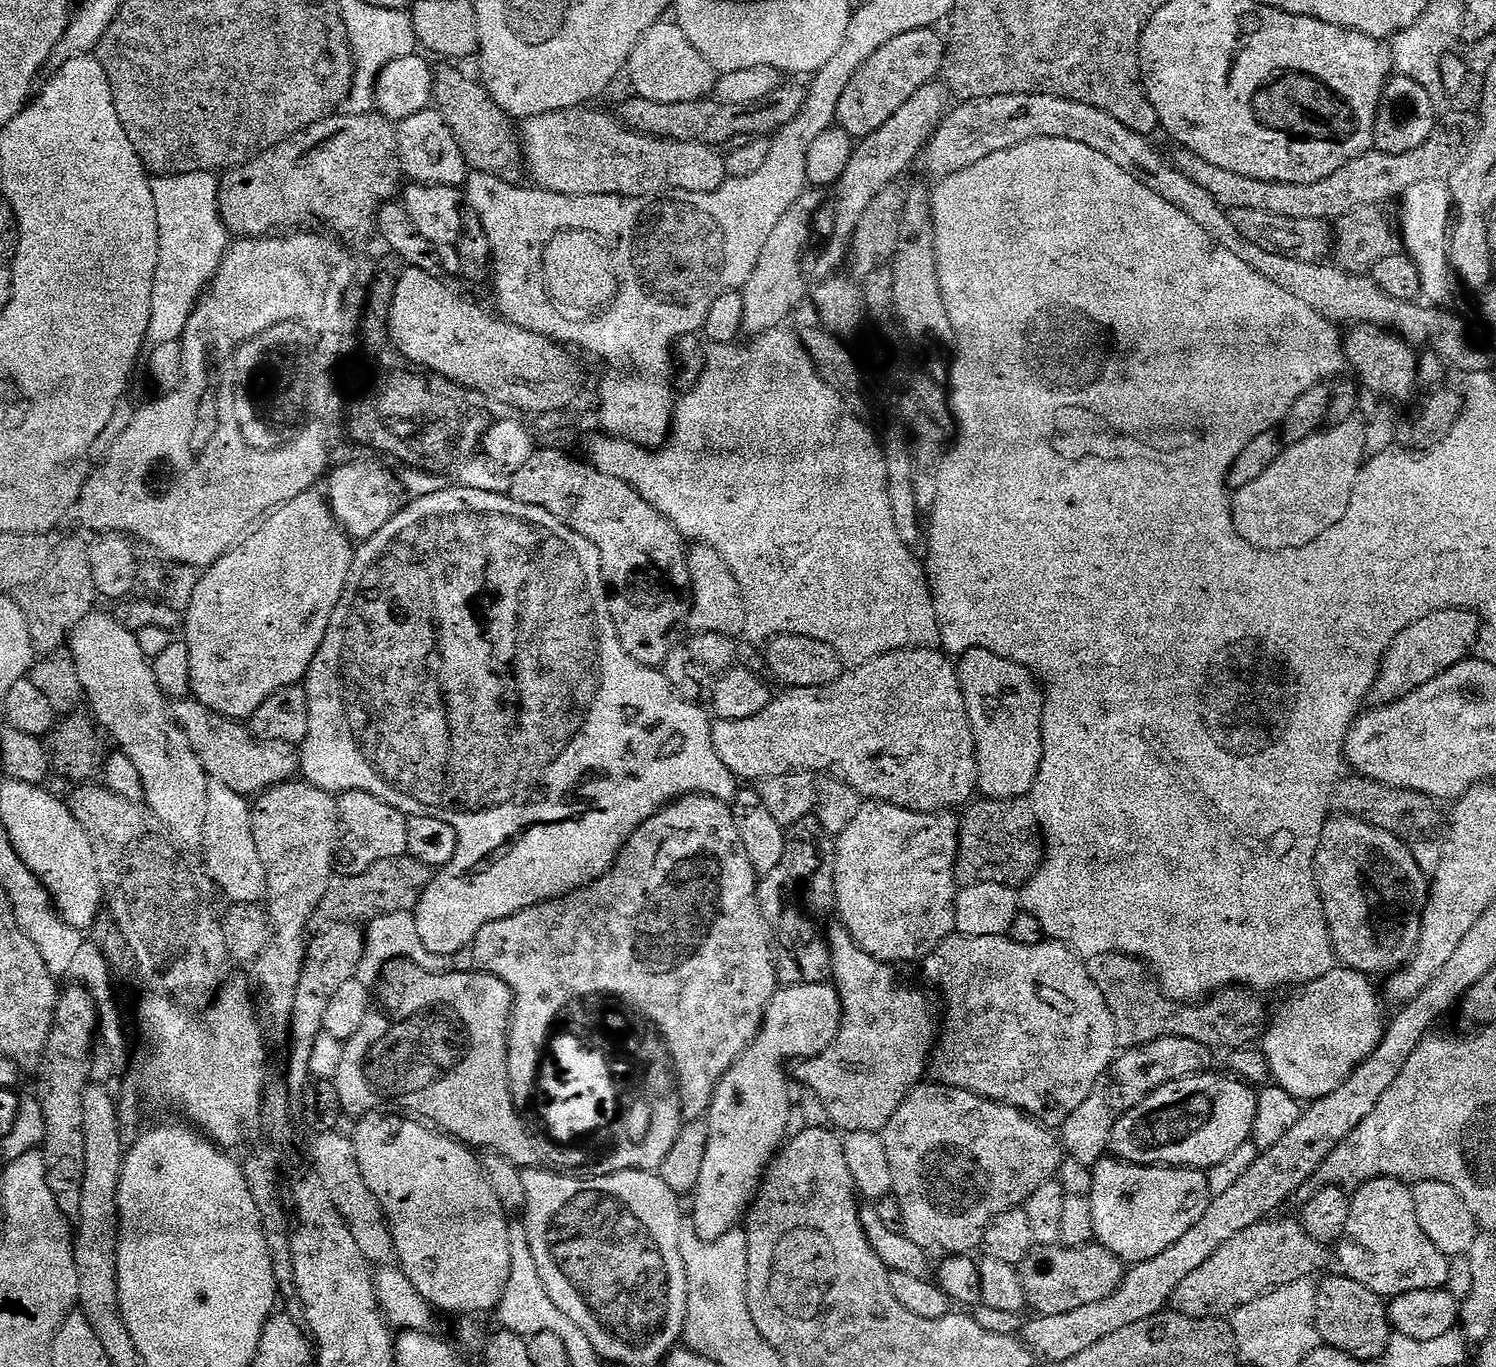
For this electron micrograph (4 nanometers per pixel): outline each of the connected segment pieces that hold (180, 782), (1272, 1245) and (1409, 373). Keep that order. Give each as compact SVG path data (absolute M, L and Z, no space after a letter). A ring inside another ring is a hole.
M85 615L84 621L70 637L70 651L78 666L78 678L82 678L87 703L92 703L91 715L107 735L109 732L116 739L115 747L128 755L138 774L142 774L144 800L152 813L172 831L181 845L199 845L207 816L207 790L210 781L208 772L202 766L194 746L190 746L190 738L186 738L186 734L176 723L169 701L155 678L153 665L142 654L142 646L138 646L136 633L123 628L116 621L115 615L92 615Z
M1269 1218L1258 1222L1248 1229L1242 1230L1239 1234L1234 1234L1230 1242L1225 1242L1219 1250L1214 1250L1198 1270L1193 1270L1191 1274L1180 1285L1178 1290L1174 1290L1170 1301L1171 1311L1180 1312L1183 1316L1190 1318L1210 1318L1218 1320L1231 1317L1233 1312L1238 1311L1246 1302L1254 1302L1254 1298L1264 1296L1267 1292L1273 1292L1276 1288L1281 1288L1287 1284L1293 1284L1299 1280L1307 1280L1315 1277L1315 1272L1325 1271L1324 1263L1328 1256L1325 1245L1319 1244L1300 1225L1299 1219L1276 1220L1280 1218Z
M1362 324L1351 329L1349 336L1342 340L1344 359L1347 367L1352 367L1360 375L1359 383L1377 392L1380 398L1388 402L1401 402L1412 396L1418 385L1418 352L1407 344L1402 337L1372 324Z

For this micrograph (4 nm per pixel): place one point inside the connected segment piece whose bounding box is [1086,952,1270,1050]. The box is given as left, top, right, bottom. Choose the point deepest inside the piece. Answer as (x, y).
(1235, 1017)

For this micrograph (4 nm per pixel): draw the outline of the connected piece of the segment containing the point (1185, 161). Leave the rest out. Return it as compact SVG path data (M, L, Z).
M1475 111L1452 112L1448 117L1437 119L1434 130L1418 150L1407 154L1386 154L1385 152L1364 152L1358 158L1346 162L1334 174L1322 178L1313 184L1298 182L1266 182L1258 178L1246 178L1234 174L1234 170L1222 170L1206 158L1198 158L1188 148L1175 149L1174 163L1190 182L1210 190L1210 198L1218 202L1228 212L1234 210L1262 210L1266 214L1278 214L1278 218L1314 218L1335 222L1346 214L1358 210L1358 206L1387 205L1387 200L1399 201L1410 186L1419 186L1421 182L1447 182L1450 174L1466 162L1468 149L1474 138L1480 135L1480 118Z

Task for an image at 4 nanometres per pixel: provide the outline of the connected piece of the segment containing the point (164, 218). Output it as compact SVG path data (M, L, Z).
M215 173L155 177L151 193L158 207L160 265L156 268L146 342L155 346L183 337L194 308L229 251L230 233L221 218L220 180Z

